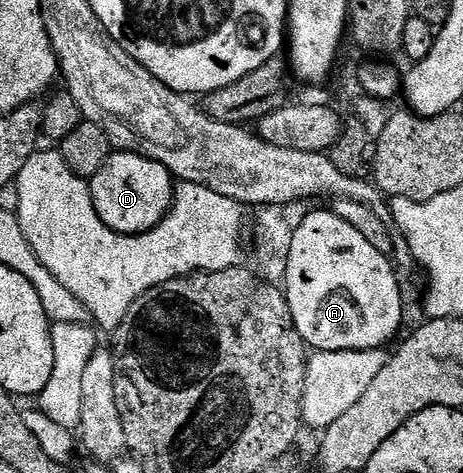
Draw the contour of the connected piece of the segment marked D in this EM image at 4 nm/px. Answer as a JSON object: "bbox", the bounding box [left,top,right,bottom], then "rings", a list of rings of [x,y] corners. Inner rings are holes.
{"bbox":[89,151,173,236],"rings":[[[112,151],[105,166],[101,166],[101,170],[90,177],[89,183],[93,206],[101,222],[123,236],[140,236],[143,232],[153,230],[171,208],[173,177],[170,170],[161,166],[161,162],[153,162],[135,152]]]}

